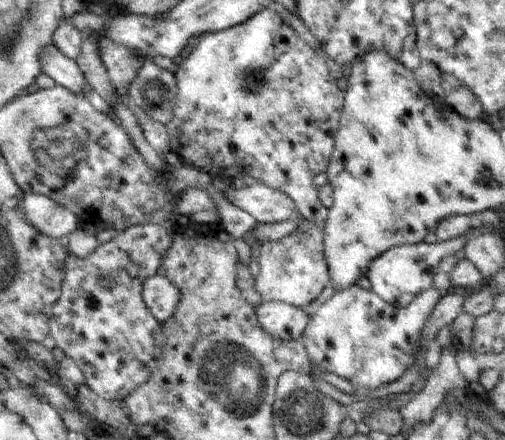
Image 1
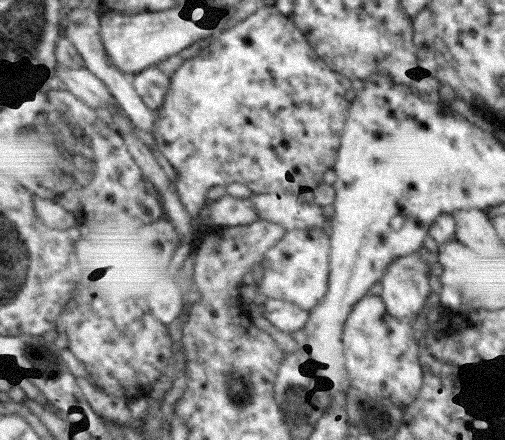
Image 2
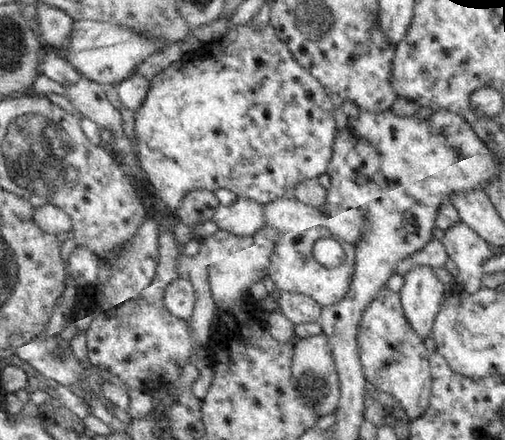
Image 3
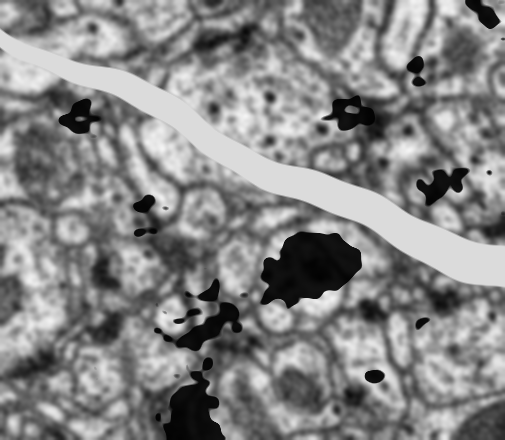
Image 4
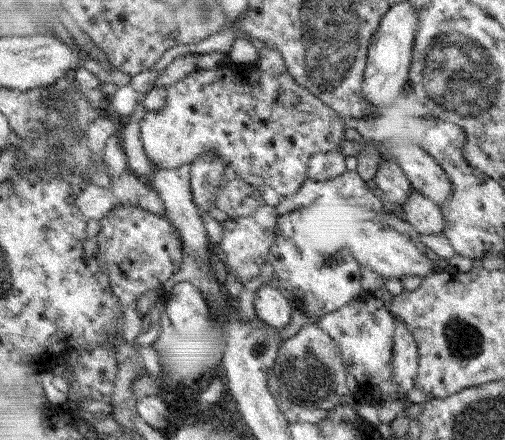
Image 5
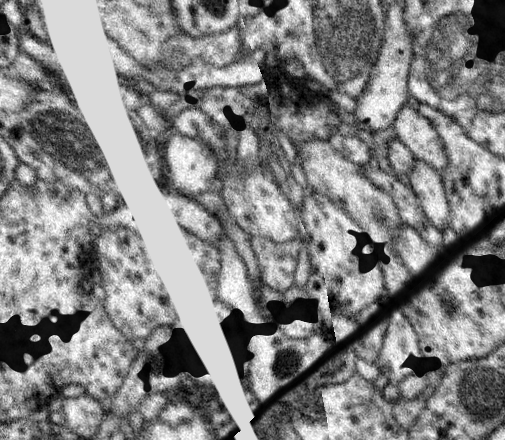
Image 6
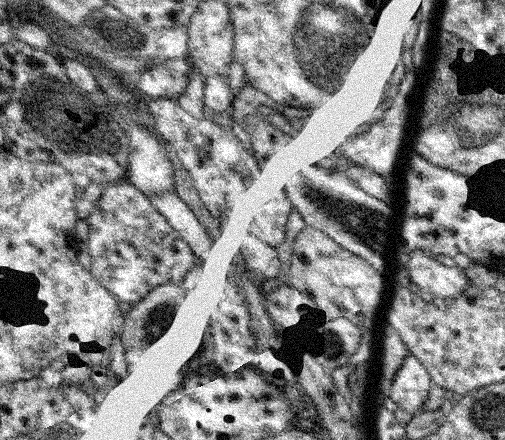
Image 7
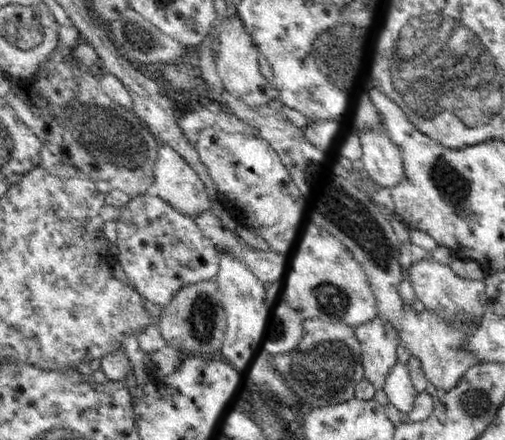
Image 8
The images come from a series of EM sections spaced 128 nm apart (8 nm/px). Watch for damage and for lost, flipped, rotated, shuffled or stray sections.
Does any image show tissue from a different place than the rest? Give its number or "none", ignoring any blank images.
none

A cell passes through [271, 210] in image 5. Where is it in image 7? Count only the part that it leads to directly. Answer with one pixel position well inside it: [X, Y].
[261, 258]

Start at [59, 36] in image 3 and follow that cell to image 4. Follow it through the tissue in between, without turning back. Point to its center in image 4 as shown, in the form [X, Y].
[60, 2]

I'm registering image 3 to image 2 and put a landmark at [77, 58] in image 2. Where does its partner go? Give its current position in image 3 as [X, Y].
[62, 63]

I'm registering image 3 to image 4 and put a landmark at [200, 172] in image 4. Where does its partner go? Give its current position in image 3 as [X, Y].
[189, 166]

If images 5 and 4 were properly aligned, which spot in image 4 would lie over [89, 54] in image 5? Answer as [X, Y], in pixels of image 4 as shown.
[93, 45]

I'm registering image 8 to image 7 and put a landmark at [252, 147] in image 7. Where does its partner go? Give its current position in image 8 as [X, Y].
[277, 153]

